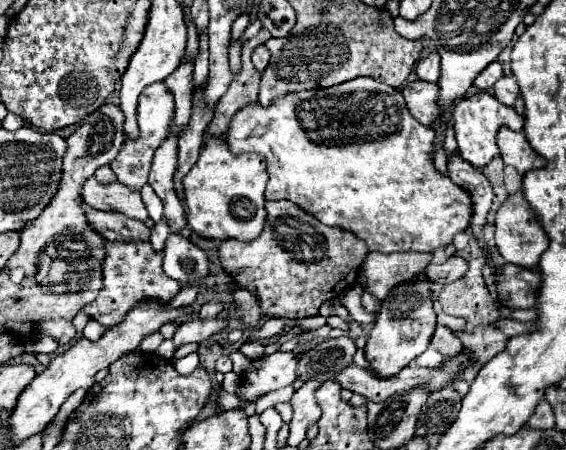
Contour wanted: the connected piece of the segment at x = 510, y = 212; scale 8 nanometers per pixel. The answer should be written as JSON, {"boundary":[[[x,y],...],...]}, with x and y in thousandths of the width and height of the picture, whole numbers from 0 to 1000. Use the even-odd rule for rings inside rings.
{"boundary":[[[913,427],[910,436],[899,436],[889,449],[889,458],[878,467],[878,480],[875,480],[875,547],[878,547],[878,556],[882,556],[882,564],[889,569],[892,582],[913,587],[913,591],[931,596],[931,600],[949,596],[956,564],[970,547],[963,516],[956,516],[956,502],[949,502],[949,489],[942,484],[942,476],[935,476],[935,458],[928,458],[928,440],[924,440],[920,427]]]}

